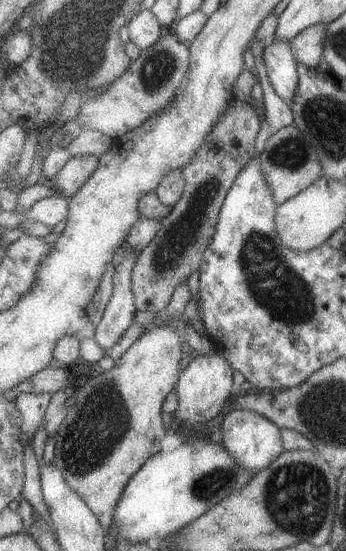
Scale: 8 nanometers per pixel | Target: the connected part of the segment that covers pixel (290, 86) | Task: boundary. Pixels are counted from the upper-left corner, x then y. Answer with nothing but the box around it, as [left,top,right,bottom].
[264,39,299,104]

